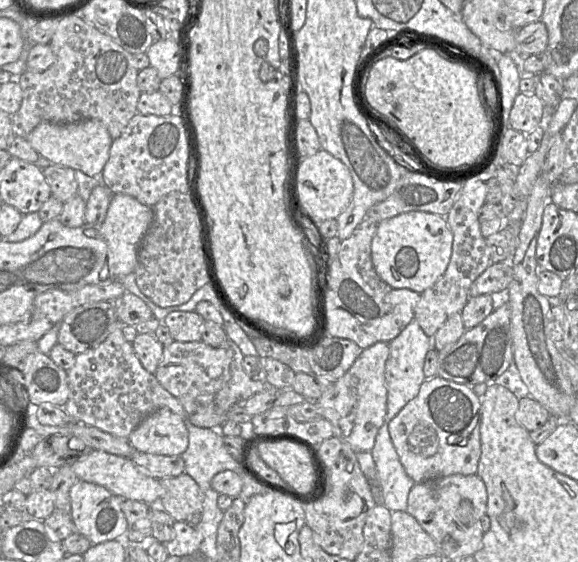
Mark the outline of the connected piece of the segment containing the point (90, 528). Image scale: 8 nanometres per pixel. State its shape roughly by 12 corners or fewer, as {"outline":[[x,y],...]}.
{"outline":[[78,480],[70,488],[75,531],[92,545],[127,532],[123,498]]}

